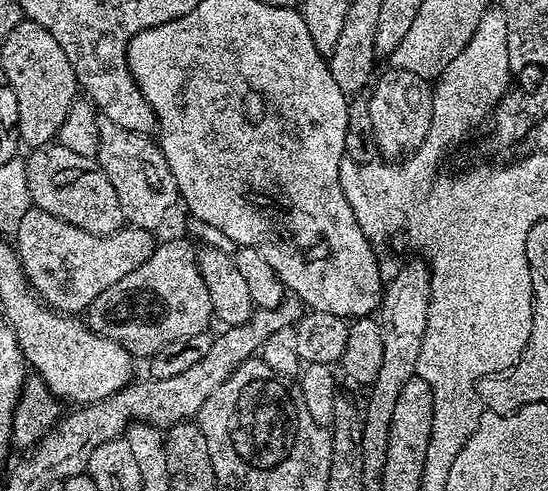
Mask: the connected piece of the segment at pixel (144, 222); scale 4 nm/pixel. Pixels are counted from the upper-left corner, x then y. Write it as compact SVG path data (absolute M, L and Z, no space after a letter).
M102 118L100 124L96 162L101 171L107 173L107 181L115 185L115 197L119 197L126 224L130 227L157 229L161 218L179 199L175 177L171 177L171 169L160 146L154 140L152 143L152 138L119 129L119 125L107 118Z

